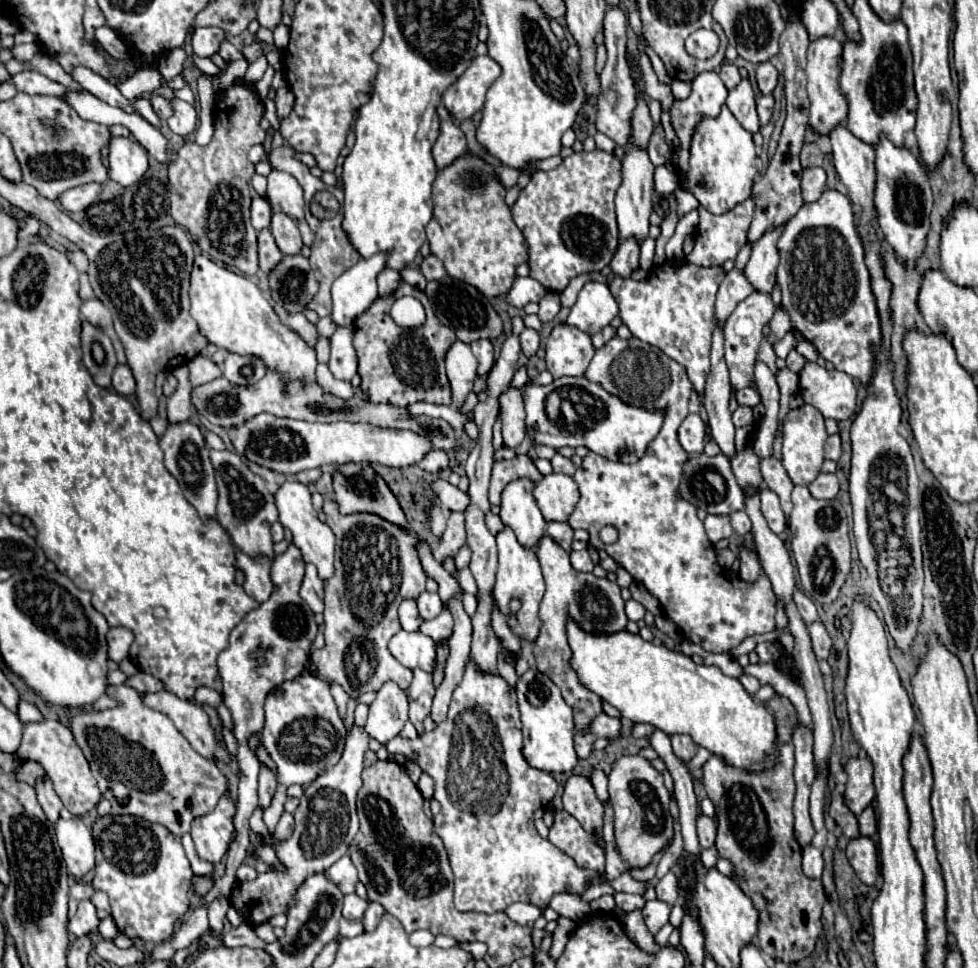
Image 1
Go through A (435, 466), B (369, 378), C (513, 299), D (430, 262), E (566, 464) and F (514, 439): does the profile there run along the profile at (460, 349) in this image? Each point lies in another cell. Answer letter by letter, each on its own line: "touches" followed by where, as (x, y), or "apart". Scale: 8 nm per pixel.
A: apart
B: touches (446, 371)
C: apart
D: apart
E: apart
F: apart

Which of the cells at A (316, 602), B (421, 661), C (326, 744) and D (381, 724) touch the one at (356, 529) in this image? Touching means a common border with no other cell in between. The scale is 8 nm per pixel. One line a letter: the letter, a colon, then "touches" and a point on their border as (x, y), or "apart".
A: touches (324, 596)
B: touches (393, 655)
C: touches (322, 679)
D: touches (394, 682)

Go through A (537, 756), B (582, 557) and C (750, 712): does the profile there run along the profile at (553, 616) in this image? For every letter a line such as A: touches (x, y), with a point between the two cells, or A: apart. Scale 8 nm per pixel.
A: touches (561, 695)
B: touches (574, 567)
C: touches (570, 651)

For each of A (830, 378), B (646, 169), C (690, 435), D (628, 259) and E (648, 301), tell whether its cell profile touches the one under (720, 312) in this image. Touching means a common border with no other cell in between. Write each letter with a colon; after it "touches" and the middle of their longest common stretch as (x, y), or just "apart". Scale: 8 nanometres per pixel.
A: apart
B: apart
C: apart
D: apart
E: touches (714, 300)

